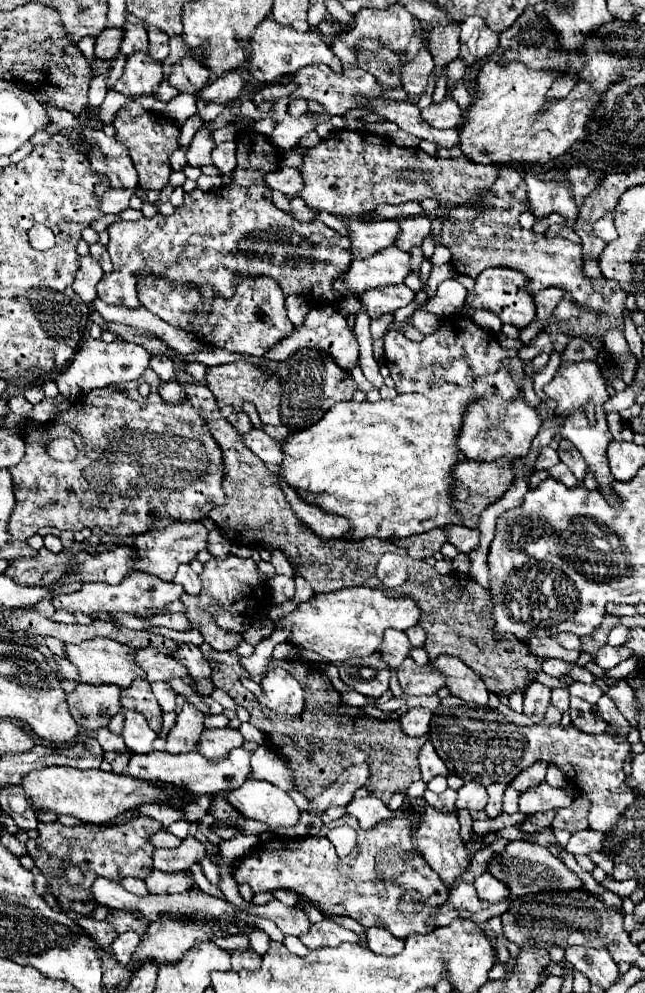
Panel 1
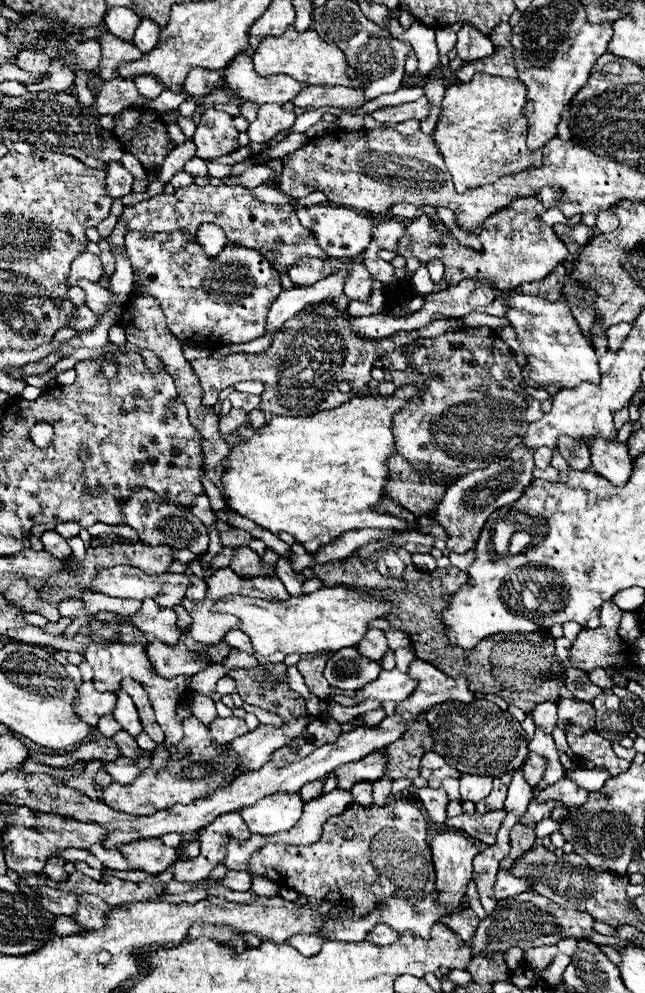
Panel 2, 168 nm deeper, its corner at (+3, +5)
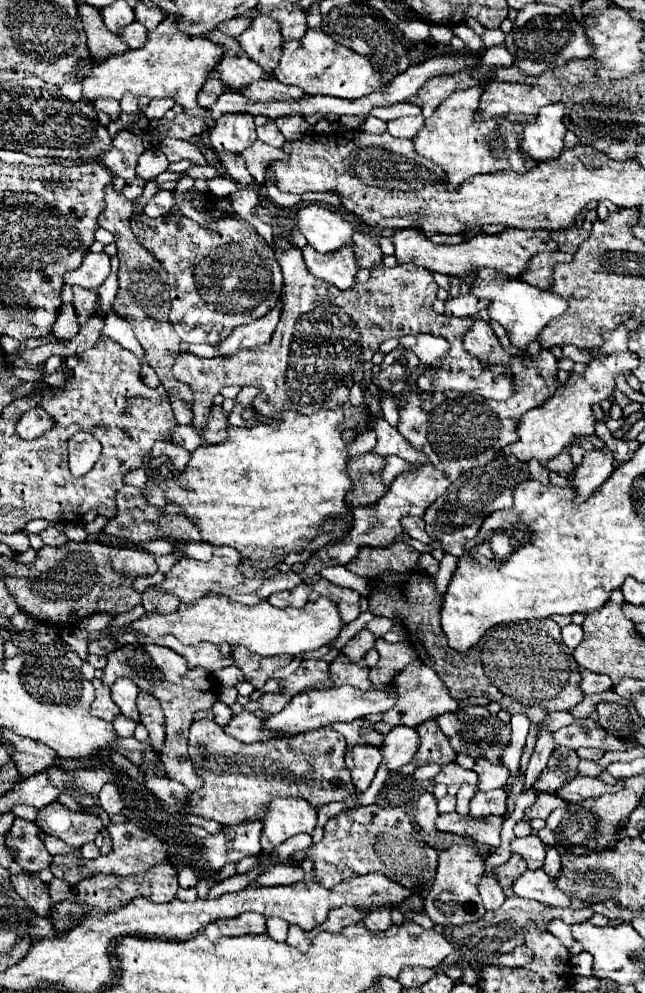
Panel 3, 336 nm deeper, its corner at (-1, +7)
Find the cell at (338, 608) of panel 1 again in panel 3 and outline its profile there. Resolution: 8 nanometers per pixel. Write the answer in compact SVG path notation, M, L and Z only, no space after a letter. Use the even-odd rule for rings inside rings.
M204 596L190 604L180 604L174 614L144 614L138 622L132 624L134 630L146 634L148 638L160 638L164 634L176 636L182 644L198 646L200 642L222 644L228 642L232 646L246 646L250 652L260 656L276 656L276 654L300 654L318 650L324 644L330 644L338 638L344 622L340 618L338 606L328 602L328 598L318 598L316 602L308 602L302 608L276 608L270 602L262 600L256 606L232 604L224 596Z

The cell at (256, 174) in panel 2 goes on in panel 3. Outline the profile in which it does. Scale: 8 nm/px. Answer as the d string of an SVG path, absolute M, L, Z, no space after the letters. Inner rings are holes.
M192 166L192 168L186 170L186 174L192 176L194 180L198 180L198 178L206 178L206 180L210 180L210 178L220 176L218 170L216 170L214 166Z

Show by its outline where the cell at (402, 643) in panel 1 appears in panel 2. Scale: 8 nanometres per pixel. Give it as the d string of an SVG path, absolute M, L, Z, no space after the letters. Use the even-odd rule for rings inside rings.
M370 628L364 638L356 644L358 652L362 656L366 656L368 660L376 660L380 662L384 652L388 650L388 644L386 644L386 638L384 638L384 632L382 630L376 630L376 628Z

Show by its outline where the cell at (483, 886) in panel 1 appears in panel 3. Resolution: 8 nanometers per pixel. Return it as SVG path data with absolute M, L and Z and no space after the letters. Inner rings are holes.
M540 868L540 870L526 870L516 878L512 884L512 892L520 898L538 900L550 906L568 906L570 900L564 892L558 890L558 886L552 882L552 878Z

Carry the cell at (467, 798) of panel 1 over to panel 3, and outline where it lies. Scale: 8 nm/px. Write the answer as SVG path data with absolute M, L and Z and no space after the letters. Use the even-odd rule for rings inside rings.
M480 758L480 760L476 760L472 770L478 774L478 786L476 788L480 792L488 792L488 790L506 786L508 768L504 764L492 764L490 760Z

